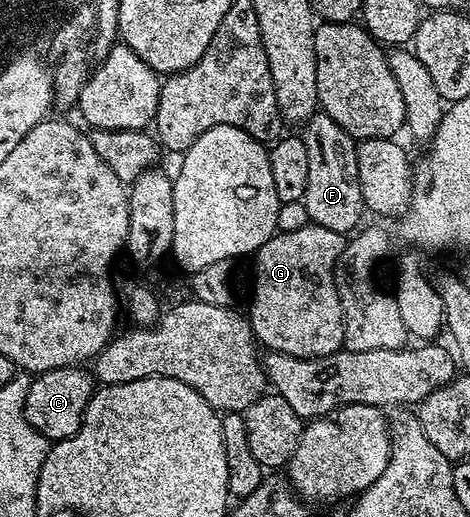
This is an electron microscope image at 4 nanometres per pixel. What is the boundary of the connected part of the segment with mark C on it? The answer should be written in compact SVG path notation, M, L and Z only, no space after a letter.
M71 366L39 372L27 383L22 416L47 441L66 440L82 425L86 407L96 391L96 381L85 367Z

